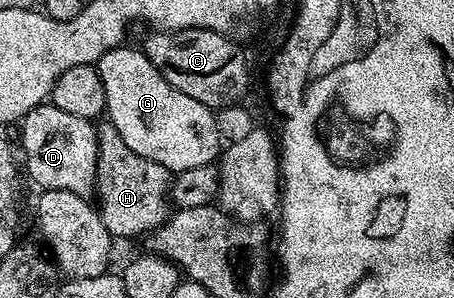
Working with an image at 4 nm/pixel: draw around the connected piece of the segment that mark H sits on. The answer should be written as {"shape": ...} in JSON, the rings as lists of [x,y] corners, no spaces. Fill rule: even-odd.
{"shape":[[[108,119],[97,125],[97,176],[95,178],[95,204],[103,219],[103,227],[107,227],[110,237],[141,237],[159,228],[171,216],[170,202],[171,174],[167,167],[155,163],[155,159],[143,159],[143,155],[135,155],[127,143],[123,143],[123,135],[115,131]]]}

